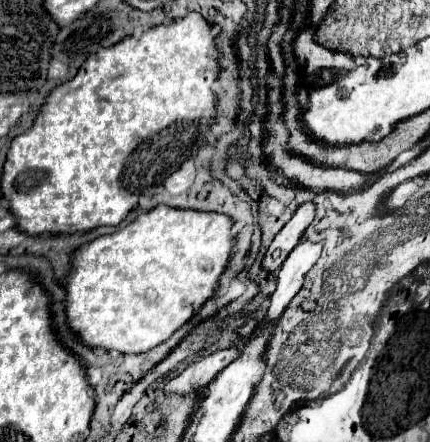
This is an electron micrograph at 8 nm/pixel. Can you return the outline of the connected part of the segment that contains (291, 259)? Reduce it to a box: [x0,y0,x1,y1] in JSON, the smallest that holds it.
[264,240,324,320]

